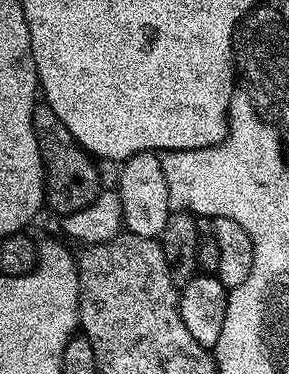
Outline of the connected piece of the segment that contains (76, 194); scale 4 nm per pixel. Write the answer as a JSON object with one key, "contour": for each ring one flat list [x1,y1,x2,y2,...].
{"contour":[[38,103,34,106,34,134,42,156,45,204,51,205,59,215,76,213,87,208,100,192,98,169,93,165,95,162,91,154,78,144,68,127,64,127,56,111,52,111,48,104]]}

